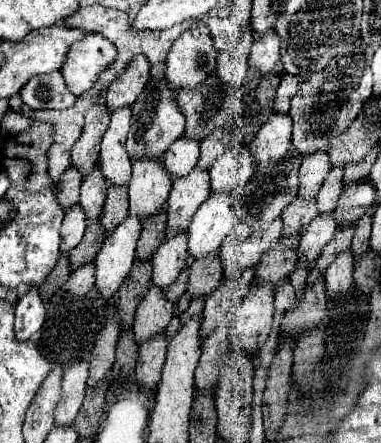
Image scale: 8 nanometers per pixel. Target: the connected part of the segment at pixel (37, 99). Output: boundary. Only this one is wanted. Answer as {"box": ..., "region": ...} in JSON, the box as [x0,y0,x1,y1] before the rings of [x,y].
{"box":[20,72,76,110],"region":[[[50,72],[50,74],[40,74],[28,80],[24,88],[20,90],[22,102],[28,104],[32,110],[38,108],[70,108],[76,102],[76,96],[68,92],[64,78],[60,72]]]}

